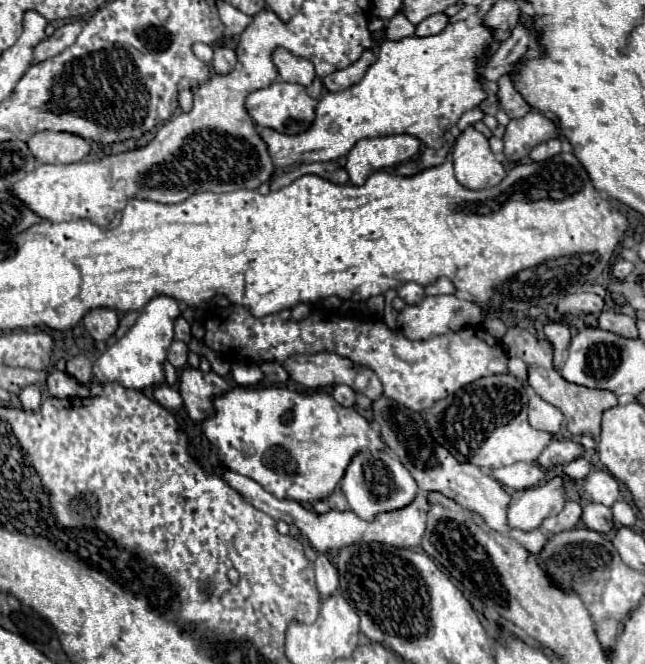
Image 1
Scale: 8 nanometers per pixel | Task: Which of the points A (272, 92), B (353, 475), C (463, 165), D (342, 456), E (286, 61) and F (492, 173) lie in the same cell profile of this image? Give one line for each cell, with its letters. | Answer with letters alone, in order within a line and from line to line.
A
B
C F
D
E

